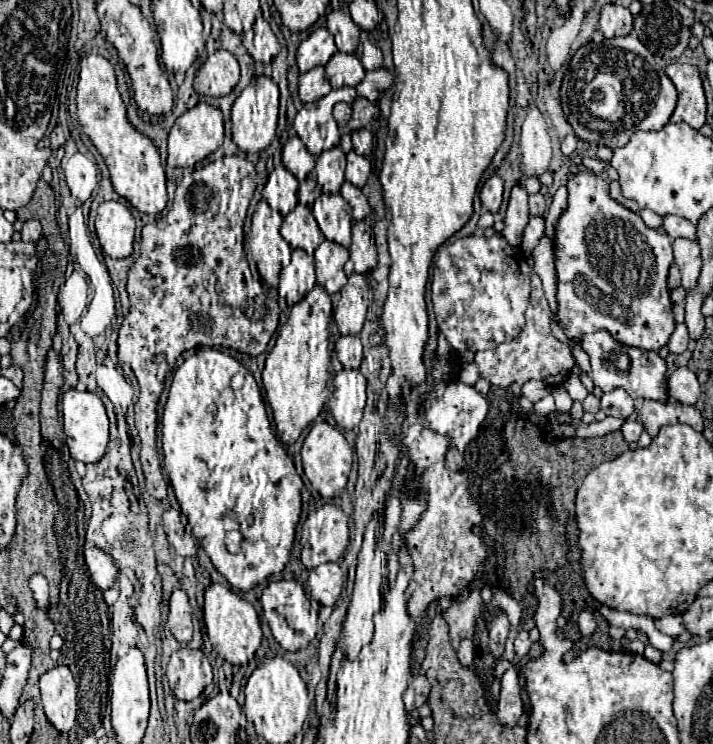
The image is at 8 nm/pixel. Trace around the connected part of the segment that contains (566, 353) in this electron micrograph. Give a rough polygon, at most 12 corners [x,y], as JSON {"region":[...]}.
{"region":[[531,277],[527,323],[511,343],[475,353],[497,387],[563,385],[575,361],[551,335],[541,279]]}

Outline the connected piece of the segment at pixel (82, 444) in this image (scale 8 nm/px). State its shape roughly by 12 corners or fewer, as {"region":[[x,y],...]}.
{"region":[[99,395],[61,397],[63,431],[75,461],[97,463],[109,441]]}

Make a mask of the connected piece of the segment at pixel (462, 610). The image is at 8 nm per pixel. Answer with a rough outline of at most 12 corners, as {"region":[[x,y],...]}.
{"region":[[479,591],[443,611],[455,649],[473,637],[483,601]]}

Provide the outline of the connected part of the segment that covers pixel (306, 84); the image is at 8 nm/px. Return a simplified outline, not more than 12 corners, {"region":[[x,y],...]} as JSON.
{"region":[[323,65],[299,75],[303,103],[331,91]]}

